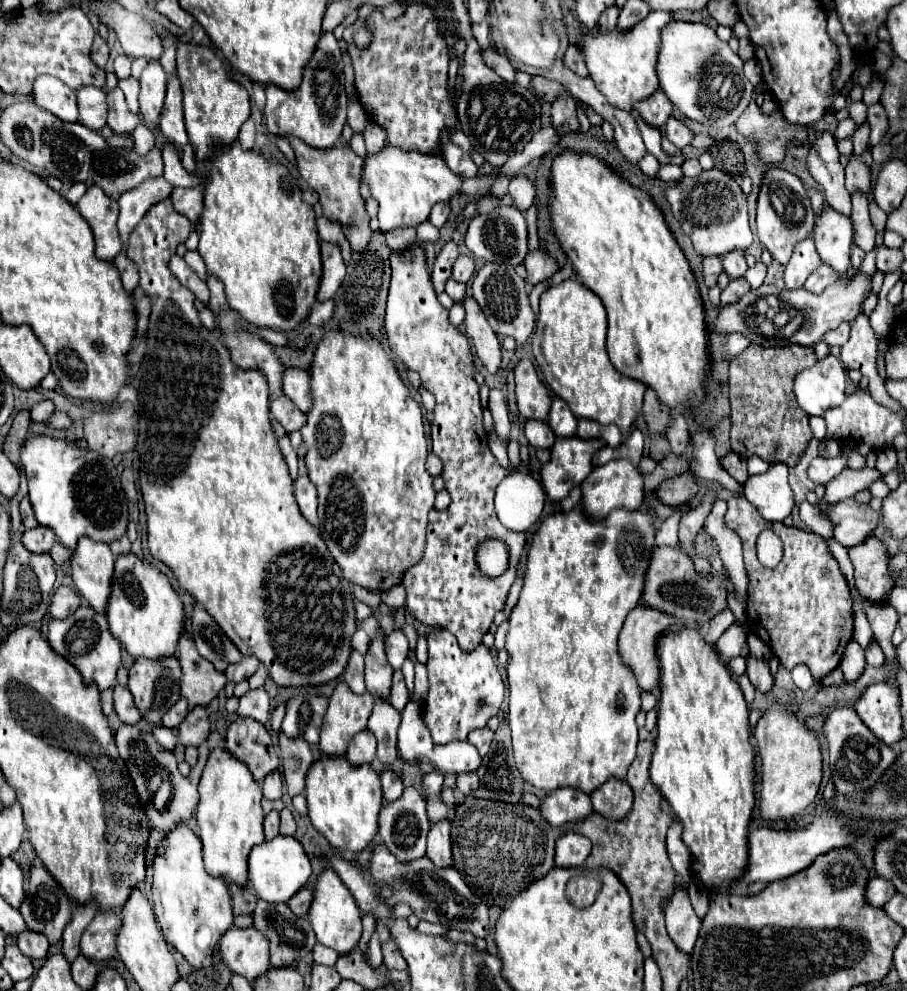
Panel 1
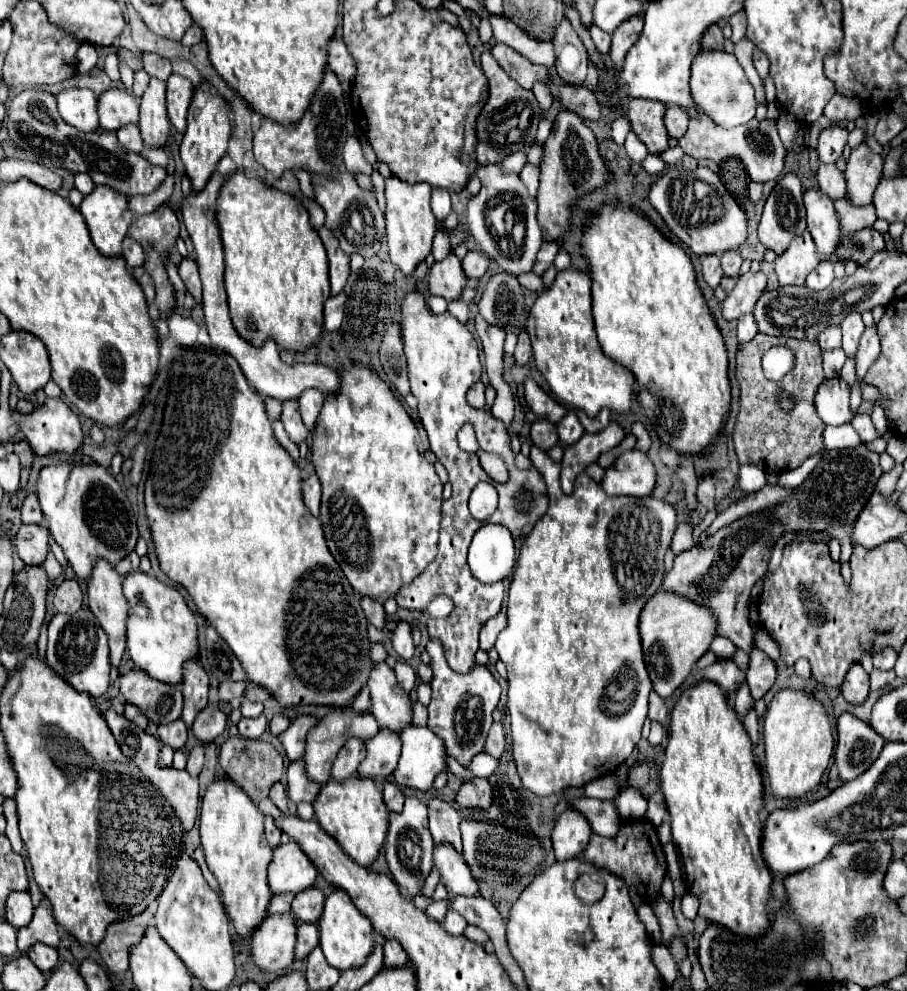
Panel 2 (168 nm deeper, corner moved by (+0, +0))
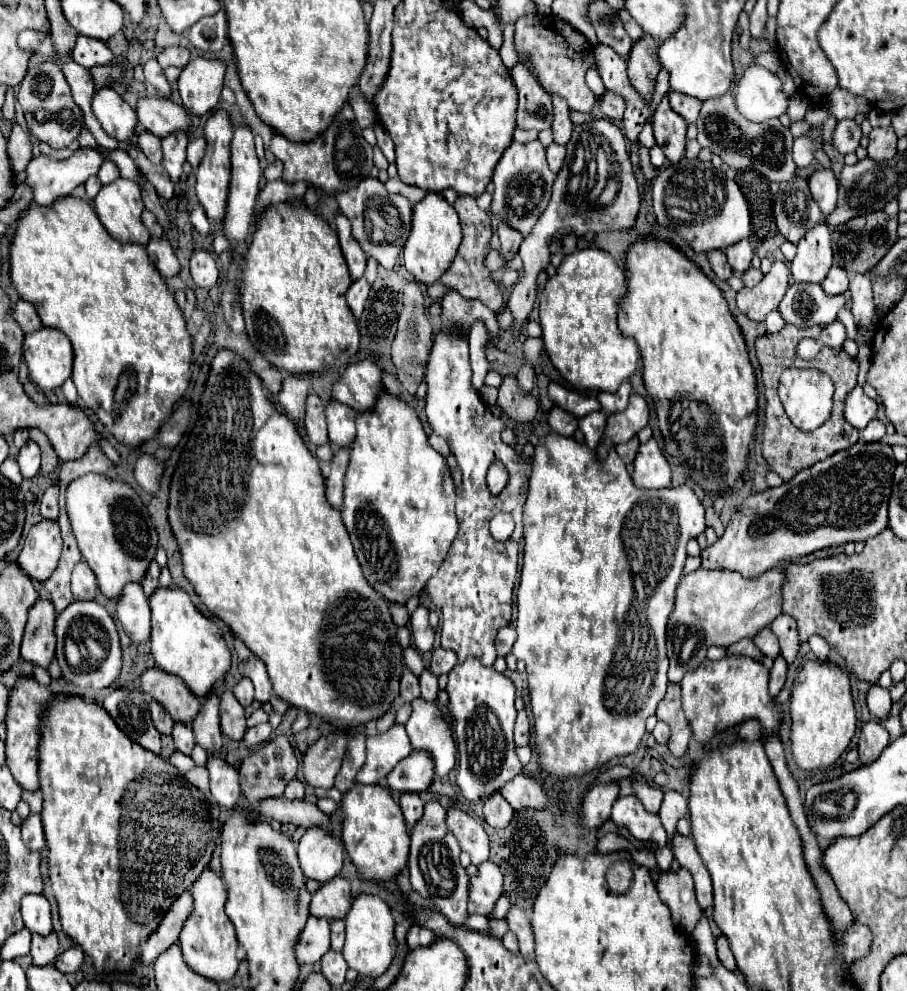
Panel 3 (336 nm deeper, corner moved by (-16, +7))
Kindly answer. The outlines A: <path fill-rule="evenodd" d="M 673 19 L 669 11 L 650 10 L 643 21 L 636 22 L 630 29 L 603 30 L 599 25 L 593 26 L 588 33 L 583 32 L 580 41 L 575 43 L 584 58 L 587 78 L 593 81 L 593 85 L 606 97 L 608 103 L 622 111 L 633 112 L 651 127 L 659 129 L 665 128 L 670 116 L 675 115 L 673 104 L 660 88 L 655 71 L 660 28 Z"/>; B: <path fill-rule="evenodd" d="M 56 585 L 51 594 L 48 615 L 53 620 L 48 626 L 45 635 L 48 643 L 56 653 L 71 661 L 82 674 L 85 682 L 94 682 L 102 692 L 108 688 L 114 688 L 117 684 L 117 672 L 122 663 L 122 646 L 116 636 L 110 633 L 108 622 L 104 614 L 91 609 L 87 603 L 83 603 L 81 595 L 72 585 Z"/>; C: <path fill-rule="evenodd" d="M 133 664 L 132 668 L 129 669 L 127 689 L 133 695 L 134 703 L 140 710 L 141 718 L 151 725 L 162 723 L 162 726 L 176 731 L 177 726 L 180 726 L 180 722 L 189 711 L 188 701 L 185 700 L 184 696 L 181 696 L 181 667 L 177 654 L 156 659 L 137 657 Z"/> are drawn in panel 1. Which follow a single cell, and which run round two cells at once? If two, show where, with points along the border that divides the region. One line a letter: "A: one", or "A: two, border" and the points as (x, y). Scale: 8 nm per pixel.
A: two, border (659, 88), (638, 100), (632, 107), (633, 111)
B: two, border (82, 602), (70, 616), (53, 620)
C: two, border (180, 695), (163, 713), (160, 718), (161, 722)

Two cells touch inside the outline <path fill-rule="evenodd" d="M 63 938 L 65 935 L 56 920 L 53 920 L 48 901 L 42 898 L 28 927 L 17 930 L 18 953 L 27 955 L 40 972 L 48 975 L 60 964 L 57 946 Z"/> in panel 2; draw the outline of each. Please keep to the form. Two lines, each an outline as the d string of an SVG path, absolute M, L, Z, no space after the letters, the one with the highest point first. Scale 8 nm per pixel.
M42 898L41 905L34 910L28 927L17 930L17 949L21 955L27 955L33 945L44 944L57 948L65 935L56 920L53 920L52 909L48 901Z
M44 944L33 945L28 951L27 956L34 962L34 965L40 969L40 972L48 975L53 972L59 963L59 954L57 948L46 946Z

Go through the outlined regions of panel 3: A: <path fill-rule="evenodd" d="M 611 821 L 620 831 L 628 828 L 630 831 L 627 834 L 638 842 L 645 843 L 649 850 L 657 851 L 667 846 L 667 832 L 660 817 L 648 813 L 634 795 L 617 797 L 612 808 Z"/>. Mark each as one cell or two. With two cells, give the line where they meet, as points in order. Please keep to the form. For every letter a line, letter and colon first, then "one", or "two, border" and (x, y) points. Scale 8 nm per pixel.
A: one

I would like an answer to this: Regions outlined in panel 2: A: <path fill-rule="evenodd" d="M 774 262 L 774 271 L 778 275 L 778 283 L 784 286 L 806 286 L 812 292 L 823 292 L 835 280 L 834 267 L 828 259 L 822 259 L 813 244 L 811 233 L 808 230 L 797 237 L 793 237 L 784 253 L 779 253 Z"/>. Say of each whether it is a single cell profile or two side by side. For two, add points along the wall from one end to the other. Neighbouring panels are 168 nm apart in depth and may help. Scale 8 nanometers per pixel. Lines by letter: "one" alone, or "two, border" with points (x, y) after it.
A: two, border (821, 258), (819, 263), (805, 278), (805, 285)

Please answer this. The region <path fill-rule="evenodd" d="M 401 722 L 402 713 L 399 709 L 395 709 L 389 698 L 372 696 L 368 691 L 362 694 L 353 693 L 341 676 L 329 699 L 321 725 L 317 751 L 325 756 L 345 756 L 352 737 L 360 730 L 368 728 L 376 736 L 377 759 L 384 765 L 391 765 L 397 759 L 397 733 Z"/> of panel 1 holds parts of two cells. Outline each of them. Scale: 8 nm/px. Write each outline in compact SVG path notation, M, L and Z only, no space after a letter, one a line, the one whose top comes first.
M343 676L338 679L334 687L332 697L329 699L329 705L324 715L320 730L318 753L325 756L345 756L347 748L352 737L360 730L367 728L367 721L374 706L374 696L366 691L362 694L352 692Z
M374 696L374 706L367 721L377 740L377 759L391 765L397 759L397 733L402 722L402 713L395 709L389 698Z

